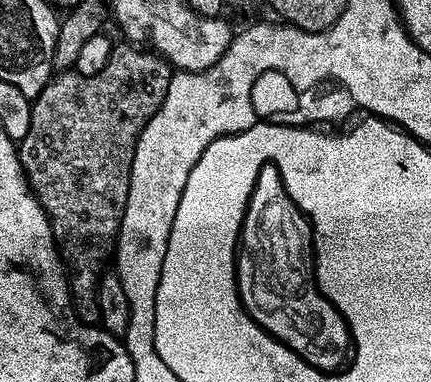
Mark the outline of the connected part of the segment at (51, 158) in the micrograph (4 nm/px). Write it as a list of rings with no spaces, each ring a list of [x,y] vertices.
[[[125,44],[113,51],[106,66],[96,76],[84,76],[77,72],[58,72],[51,77],[49,84],[39,92],[38,97],[33,99],[30,111],[32,112],[32,125],[28,128],[28,136],[18,146],[18,158],[22,161],[22,167],[26,173],[26,179],[30,181],[30,187],[34,189],[34,194],[38,198],[39,204],[46,210],[46,215],[50,218],[50,227],[54,233],[55,240],[58,241],[58,253],[61,254],[63,262],[68,267],[68,277],[70,280],[70,293],[74,295],[74,310],[78,314],[78,319],[91,324],[101,323],[100,308],[98,307],[97,284],[107,269],[106,261],[111,261],[116,250],[118,241],[118,229],[120,220],[124,216],[124,205],[120,204],[120,186],[118,190],[118,178],[129,179],[132,172],[132,160],[136,152],[136,144],[140,132],[152,120],[155,112],[162,107],[164,96],[168,92],[168,86],[172,77],[172,67],[161,54],[155,54],[146,48],[139,48],[134,44]]]

